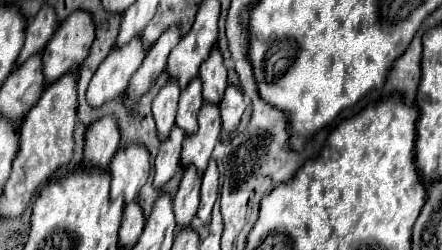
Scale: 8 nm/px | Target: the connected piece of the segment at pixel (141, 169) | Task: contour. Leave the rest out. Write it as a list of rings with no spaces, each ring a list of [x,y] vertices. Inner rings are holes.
[[[125,145],[111,161],[111,197],[133,201],[149,177],[149,151],[143,145]]]

